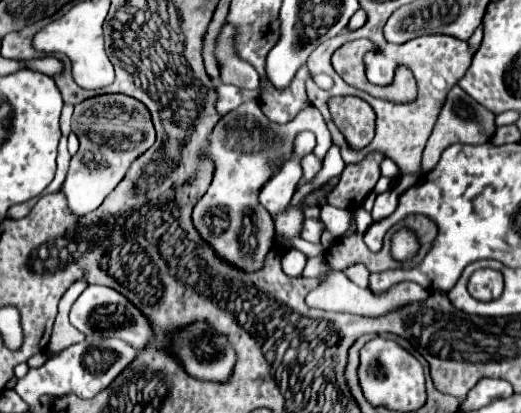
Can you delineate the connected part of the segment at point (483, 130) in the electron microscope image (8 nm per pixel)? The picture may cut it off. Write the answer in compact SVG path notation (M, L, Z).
M453 86L447 100L445 100L445 106L441 108L437 124L429 136L429 142L423 150L423 158L421 158L423 174L431 172L435 168L435 164L439 162L443 150L455 142L459 142L459 144L485 144L485 142L489 142L489 138L495 132L493 120L495 120L493 112L487 112L487 108L483 108L471 96L467 96L467 92L463 92L459 86Z

